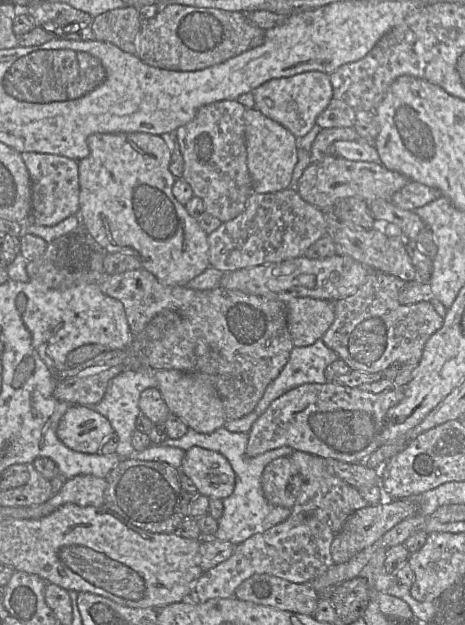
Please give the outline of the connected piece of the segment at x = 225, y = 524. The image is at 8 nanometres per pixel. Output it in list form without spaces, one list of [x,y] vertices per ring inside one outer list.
[[[189,428],[184,436],[179,439],[170,439],[160,444],[177,447],[185,452],[192,447],[201,447],[223,455],[230,463],[235,473],[235,487],[230,496],[222,499],[223,514],[218,520],[218,529],[214,538],[220,541],[229,541],[238,545],[251,536],[262,533],[273,526],[284,522],[290,515],[290,509],[270,504],[262,490],[261,476],[265,467],[276,458],[287,457],[294,451],[291,447],[282,446],[269,450],[261,455],[249,457],[246,453],[249,436],[247,433],[234,433],[219,428],[212,433],[202,434]]]

